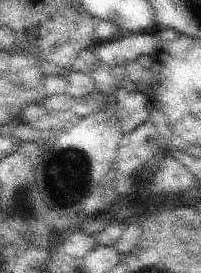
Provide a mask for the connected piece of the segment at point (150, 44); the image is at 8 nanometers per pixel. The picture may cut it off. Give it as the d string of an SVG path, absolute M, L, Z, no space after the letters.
M134 32L134 34L122 34L120 38L114 38L110 42L96 44L96 56L98 62L106 64L108 68L122 66L136 62L138 56L154 56L154 52L160 48L160 36L156 32Z

